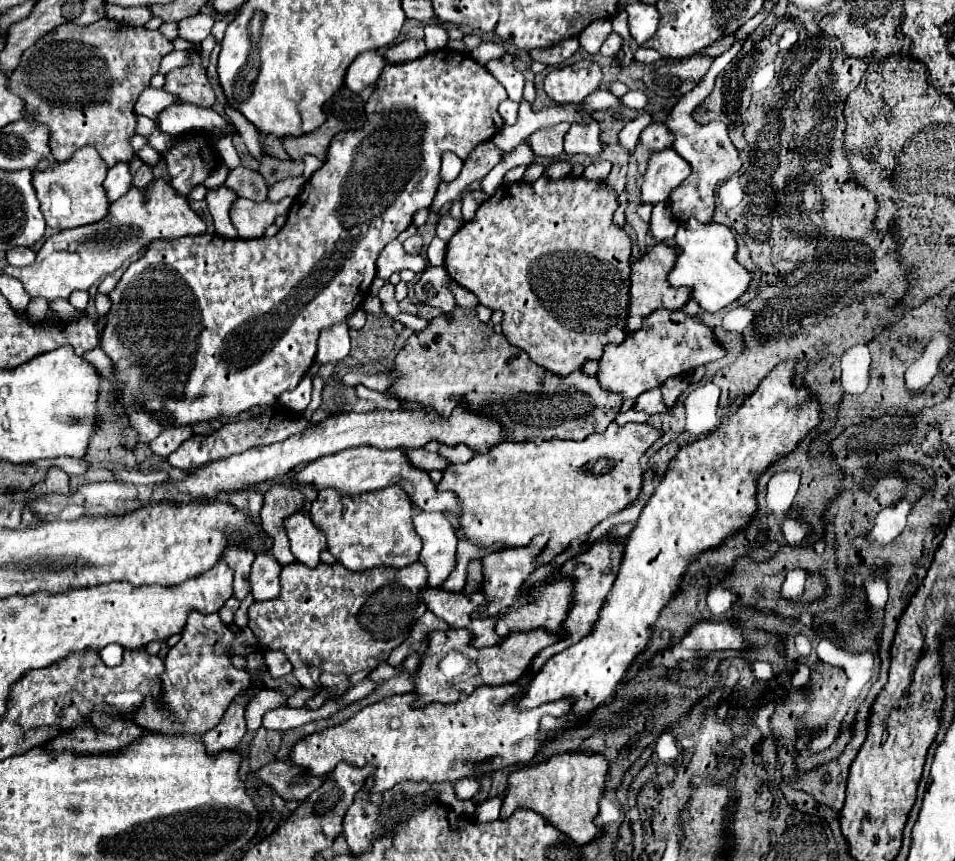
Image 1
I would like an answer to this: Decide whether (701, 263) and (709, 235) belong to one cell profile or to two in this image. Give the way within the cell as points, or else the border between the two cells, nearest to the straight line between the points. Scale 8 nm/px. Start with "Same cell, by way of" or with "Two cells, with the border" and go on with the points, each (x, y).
Same cell, by way of (705, 251)

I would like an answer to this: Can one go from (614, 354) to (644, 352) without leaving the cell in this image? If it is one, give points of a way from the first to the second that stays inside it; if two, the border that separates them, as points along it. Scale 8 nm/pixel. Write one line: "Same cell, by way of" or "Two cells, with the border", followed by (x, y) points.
Same cell, by way of (629, 355)

